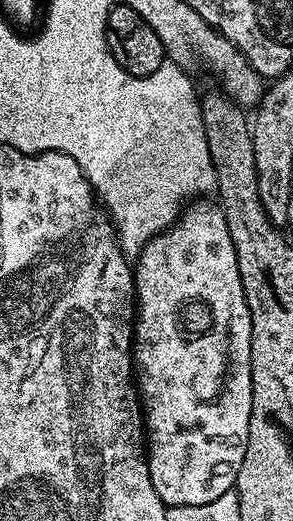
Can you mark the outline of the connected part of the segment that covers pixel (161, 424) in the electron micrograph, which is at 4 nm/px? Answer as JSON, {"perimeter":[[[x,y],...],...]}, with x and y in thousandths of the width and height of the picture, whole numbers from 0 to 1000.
{"perimeter":[[[679,382],[642,392],[611,411],[611,422],[584,430],[580,440],[539,447],[502,472],[474,484],[457,507],[461,574],[468,607],[454,626],[454,708],[468,718],[468,745],[495,802],[495,852],[502,858],[502,894],[522,919],[522,935],[556,967],[683,969],[727,965],[754,950],[792,944],[802,921],[823,904],[823,881],[836,881],[836,858],[850,850],[850,804],[863,781],[863,743],[857,741],[857,607],[850,582],[823,543],[823,520],[809,512],[809,482],[782,451],[782,428],[758,399],[730,384]]]}

